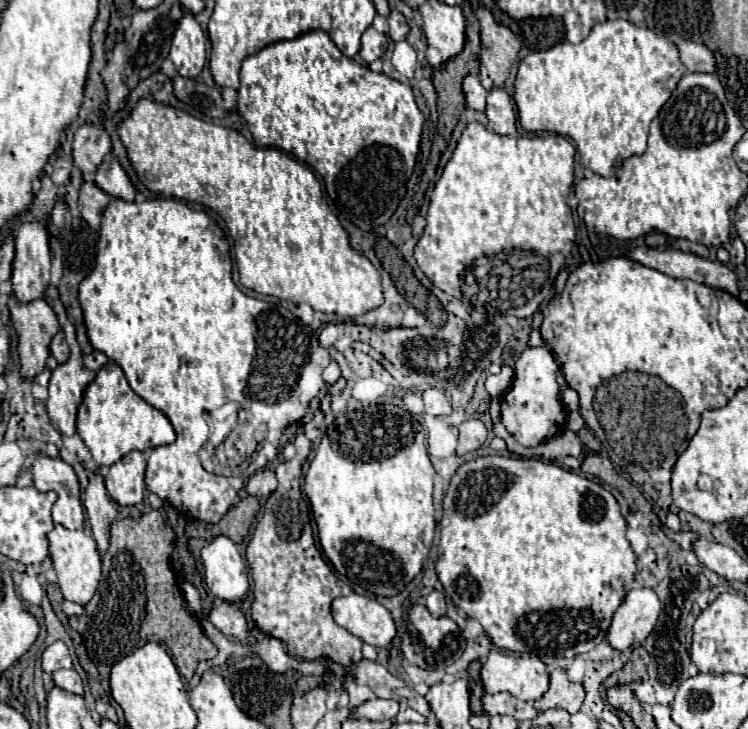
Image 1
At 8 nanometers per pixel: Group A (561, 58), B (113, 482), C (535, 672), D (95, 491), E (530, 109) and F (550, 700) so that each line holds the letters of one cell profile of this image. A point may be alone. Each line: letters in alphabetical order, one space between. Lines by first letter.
A E
B
C
D
F

